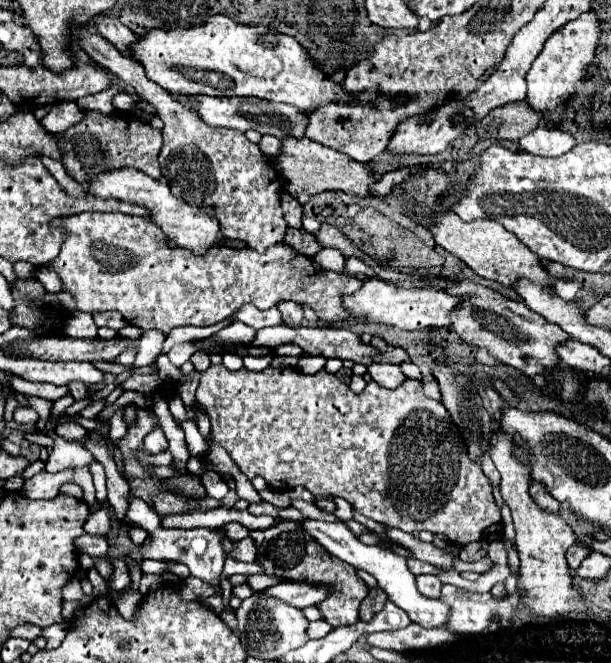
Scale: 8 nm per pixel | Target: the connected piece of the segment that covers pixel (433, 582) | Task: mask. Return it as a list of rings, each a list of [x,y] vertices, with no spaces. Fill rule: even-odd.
[[[418,575],[416,583],[418,583],[418,591],[424,597],[440,597],[442,583],[440,583],[440,579],[436,575]]]

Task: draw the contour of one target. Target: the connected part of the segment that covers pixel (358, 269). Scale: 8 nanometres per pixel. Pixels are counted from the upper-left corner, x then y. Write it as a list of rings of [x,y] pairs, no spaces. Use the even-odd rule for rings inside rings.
[[[348,257],[346,259],[346,273],[348,275],[356,275],[356,273],[364,273],[364,275],[369,275],[370,277],[374,277],[376,279],[380,279],[375,272],[362,261],[362,259],[358,259],[358,257]]]

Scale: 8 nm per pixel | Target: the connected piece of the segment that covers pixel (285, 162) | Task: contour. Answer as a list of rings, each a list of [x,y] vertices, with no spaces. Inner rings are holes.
[[[288,137],[282,141],[282,155],[274,159],[274,167],[280,171],[284,183],[288,185],[286,189],[292,193],[294,199],[300,195],[318,195],[324,191],[342,191],[348,195],[358,195],[358,197],[368,197],[370,187],[378,181],[370,165],[362,165],[354,161],[352,157],[328,149],[320,143],[314,143],[310,139],[294,139]]]

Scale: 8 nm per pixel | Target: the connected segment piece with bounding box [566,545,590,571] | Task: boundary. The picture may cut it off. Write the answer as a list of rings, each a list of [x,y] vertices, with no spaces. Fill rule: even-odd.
[[[572,545],[572,547],[568,549],[568,553],[566,553],[568,567],[572,567],[572,571],[576,571],[576,569],[578,569],[578,565],[580,565],[580,561],[582,561],[588,553],[590,553],[590,549],[580,547],[580,545]]]

